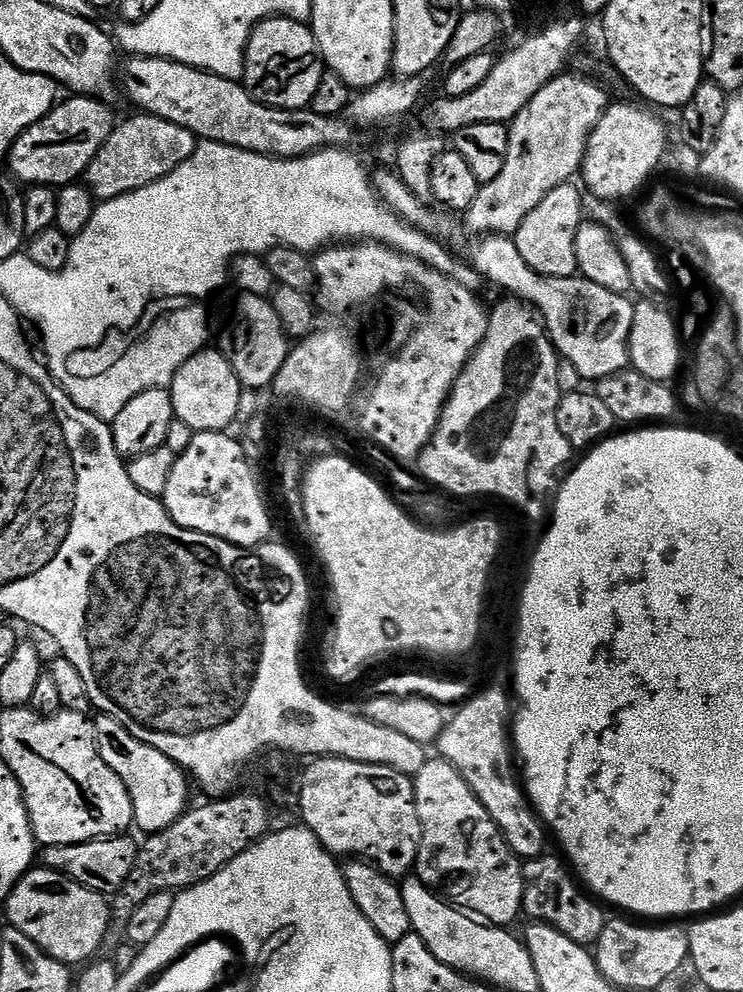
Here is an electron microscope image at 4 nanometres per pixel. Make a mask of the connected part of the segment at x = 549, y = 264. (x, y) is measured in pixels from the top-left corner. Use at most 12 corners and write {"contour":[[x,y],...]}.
{"contour":[[554,186],[514,239],[543,276],[577,275],[581,189]]}

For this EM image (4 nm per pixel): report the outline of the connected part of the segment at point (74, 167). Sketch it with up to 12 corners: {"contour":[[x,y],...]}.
{"contour":[[103,99],[57,103],[14,142],[21,185],[77,183],[116,127]]}

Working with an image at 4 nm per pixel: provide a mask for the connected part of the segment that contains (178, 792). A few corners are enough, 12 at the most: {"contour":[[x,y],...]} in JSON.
{"contour":[[95,717],[98,754],[130,794],[135,827],[166,830],[190,804],[184,769]]}

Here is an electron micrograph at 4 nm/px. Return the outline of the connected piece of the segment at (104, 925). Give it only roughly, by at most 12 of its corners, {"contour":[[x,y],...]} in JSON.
{"contour":[[33,867],[7,923],[69,966],[97,955],[110,923],[101,893]]}

